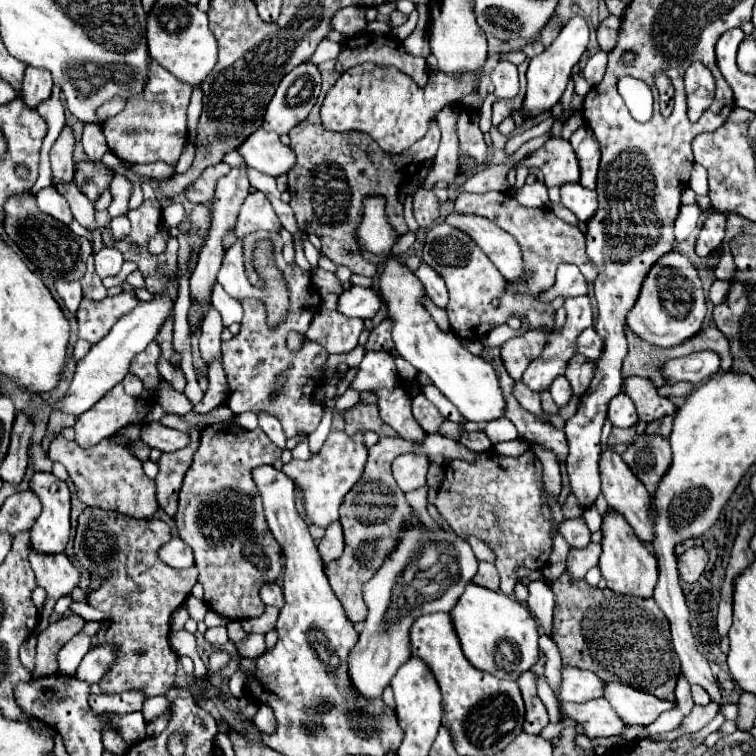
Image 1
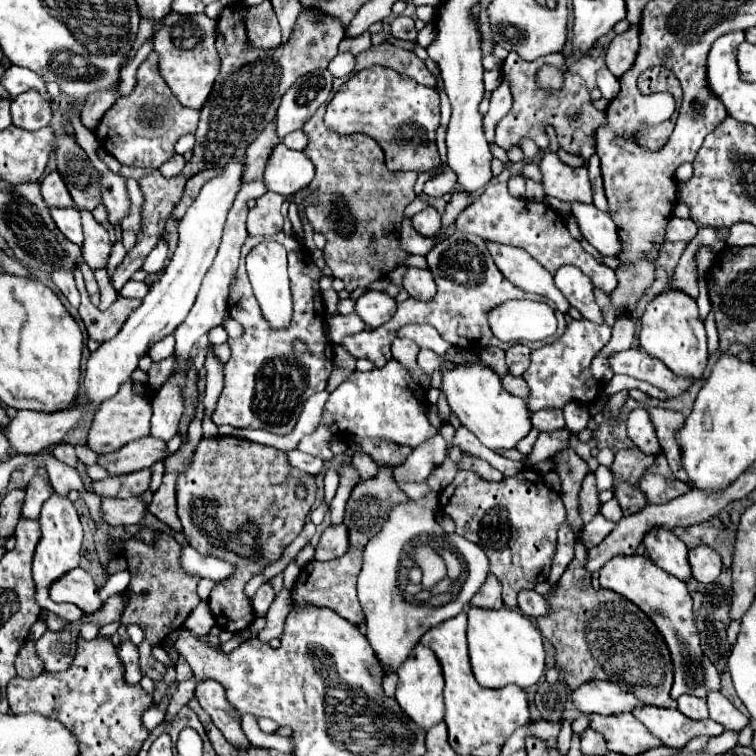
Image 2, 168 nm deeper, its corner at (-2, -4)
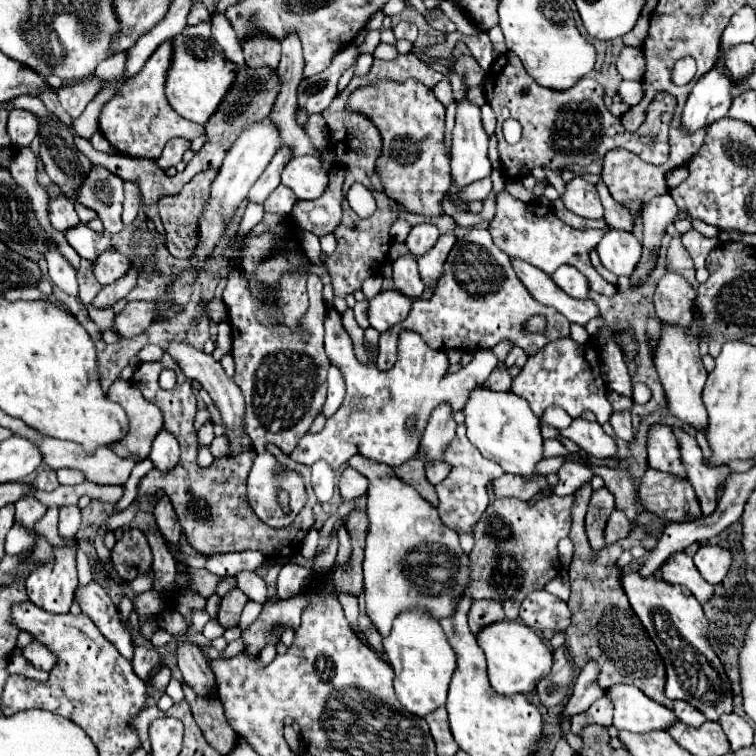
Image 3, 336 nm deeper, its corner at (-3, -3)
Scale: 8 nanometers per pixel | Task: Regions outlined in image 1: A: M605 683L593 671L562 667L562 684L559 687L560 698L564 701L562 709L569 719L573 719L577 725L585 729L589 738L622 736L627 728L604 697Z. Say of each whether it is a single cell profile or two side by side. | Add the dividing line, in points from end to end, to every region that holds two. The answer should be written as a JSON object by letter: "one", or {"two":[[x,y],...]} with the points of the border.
{"A":{"two":[[603,697],[593,698],[589,701],[566,701],[564,703]]}}

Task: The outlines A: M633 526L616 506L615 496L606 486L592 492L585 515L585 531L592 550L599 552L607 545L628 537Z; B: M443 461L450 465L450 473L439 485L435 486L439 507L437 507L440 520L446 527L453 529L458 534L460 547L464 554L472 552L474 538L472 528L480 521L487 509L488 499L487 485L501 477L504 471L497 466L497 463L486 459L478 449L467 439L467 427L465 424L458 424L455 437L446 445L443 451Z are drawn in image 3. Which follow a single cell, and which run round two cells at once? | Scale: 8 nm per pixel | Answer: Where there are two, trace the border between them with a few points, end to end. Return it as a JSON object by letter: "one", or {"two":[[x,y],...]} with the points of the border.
{"A":{"two":[[617,506],[610,513],[604,525],[603,539],[607,544]]},"B":"one"}

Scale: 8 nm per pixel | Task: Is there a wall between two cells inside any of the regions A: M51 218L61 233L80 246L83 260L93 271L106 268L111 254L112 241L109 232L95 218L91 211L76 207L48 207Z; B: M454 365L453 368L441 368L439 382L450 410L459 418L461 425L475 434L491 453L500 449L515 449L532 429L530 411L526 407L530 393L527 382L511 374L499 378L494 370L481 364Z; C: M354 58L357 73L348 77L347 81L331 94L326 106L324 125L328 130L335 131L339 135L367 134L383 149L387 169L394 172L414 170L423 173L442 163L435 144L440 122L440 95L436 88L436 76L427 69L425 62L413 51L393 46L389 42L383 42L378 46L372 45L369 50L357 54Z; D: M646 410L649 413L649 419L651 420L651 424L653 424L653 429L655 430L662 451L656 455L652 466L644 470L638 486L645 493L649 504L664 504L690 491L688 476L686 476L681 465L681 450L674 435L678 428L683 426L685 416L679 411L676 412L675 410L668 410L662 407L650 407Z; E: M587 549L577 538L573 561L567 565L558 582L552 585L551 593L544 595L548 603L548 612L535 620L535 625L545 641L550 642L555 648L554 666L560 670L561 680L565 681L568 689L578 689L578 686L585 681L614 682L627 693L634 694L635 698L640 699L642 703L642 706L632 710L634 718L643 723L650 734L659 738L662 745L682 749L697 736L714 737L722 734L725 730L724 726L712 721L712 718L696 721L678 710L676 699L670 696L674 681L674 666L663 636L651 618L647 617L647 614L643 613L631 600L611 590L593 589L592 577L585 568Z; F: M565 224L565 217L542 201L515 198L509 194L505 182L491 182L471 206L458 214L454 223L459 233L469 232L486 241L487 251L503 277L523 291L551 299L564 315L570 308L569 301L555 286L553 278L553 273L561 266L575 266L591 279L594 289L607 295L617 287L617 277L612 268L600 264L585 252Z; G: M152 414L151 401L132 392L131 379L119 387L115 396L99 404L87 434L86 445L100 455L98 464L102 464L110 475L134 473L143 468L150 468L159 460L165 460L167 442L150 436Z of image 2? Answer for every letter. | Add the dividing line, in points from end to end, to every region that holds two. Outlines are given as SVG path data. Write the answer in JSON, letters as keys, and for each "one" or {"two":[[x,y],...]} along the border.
{"A":{"two":[[79,210],[83,237],[81,246]]},"B":{"two":[[502,378],[500,380],[501,385],[525,403]]},"C":{"two":[[357,72],[364,67],[380,64],[412,77],[422,85],[435,87]]},"D":{"two":[[661,452],[671,472],[687,483]]},"E":{"two":[[642,703],[659,705],[676,708]]},"F":{"two":[[486,241],[488,239],[495,239],[517,244],[552,273]]},"G":{"two":[[149,435],[128,441],[112,452],[100,455]]}}

